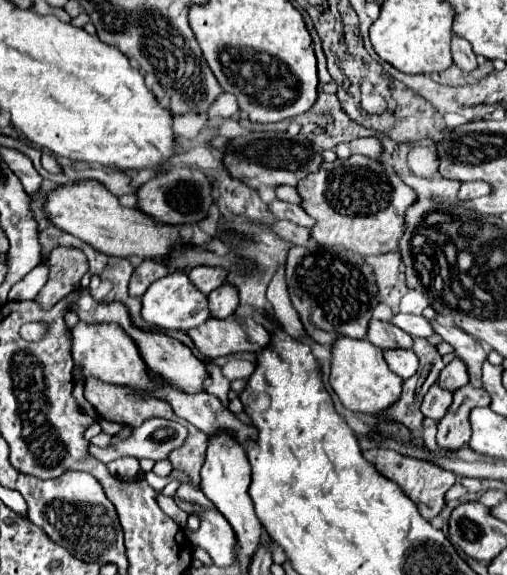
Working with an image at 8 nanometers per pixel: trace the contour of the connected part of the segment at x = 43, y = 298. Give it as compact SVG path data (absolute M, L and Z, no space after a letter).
M55 247L49 253L49 279L33 301L37 301L41 309L53 307L71 291L79 289L79 281L87 271L87 257L81 249Z

